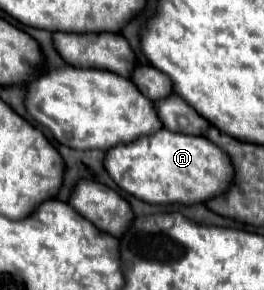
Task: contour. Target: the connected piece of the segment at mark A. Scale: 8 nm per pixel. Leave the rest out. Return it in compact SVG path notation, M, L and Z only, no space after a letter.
M159 130L153 136L143 136L137 142L115 146L105 156L105 168L119 188L149 204L203 204L209 198L221 196L231 188L233 164L231 158L203 136L187 136Z

